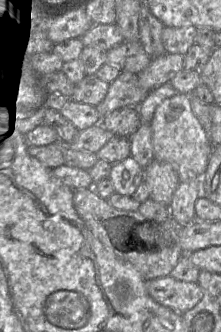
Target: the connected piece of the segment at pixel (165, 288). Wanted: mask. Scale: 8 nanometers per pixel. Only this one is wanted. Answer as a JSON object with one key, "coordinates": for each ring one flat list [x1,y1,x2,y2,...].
{"coordinates":[[167,275,146,281,148,294,159,304,180,314,195,307,203,298,197,282,186,282]]}

